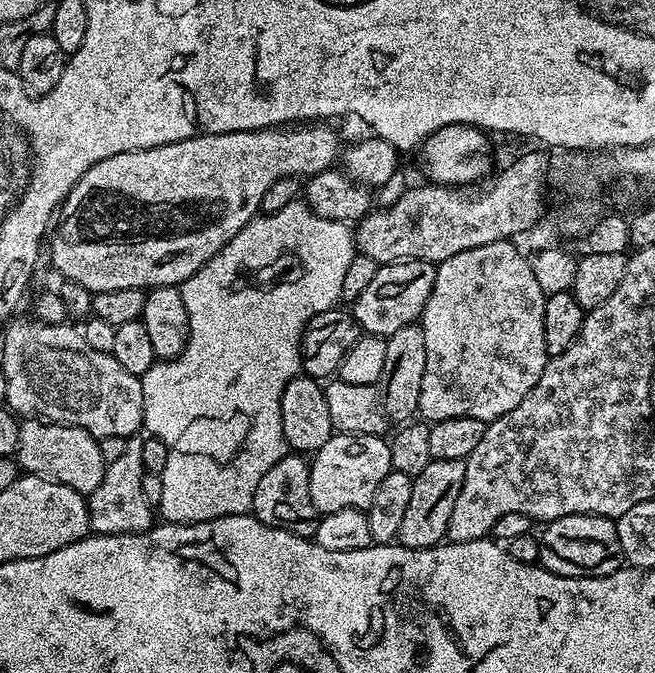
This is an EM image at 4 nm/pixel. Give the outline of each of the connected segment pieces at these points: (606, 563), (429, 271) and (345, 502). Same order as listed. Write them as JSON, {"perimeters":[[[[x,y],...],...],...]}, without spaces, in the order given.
{"perimeters":[[[[570,514],[543,525],[544,533],[539,533],[539,563],[549,572],[560,576],[586,576],[607,574],[621,567],[620,543],[616,520],[607,516],[590,514]]],[[[399,260],[396,264],[377,267],[370,286],[366,286],[351,305],[352,317],[367,335],[386,338],[394,334],[394,330],[402,330],[402,326],[417,323],[424,315],[435,277],[436,265],[425,260]]],[[[334,434],[310,460],[310,498],[321,514],[347,508],[368,509],[382,478],[392,471],[388,440],[370,434]]]]}

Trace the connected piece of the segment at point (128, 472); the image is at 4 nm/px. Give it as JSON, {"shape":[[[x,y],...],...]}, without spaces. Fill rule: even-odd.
{"shape":[[[137,434],[126,439],[126,450],[114,462],[106,465],[102,474],[102,482],[98,482],[98,490],[87,493],[89,529],[98,536],[117,536],[118,534],[134,534],[145,532],[153,527],[154,510],[146,502],[146,494],[142,494],[142,446],[145,437]]]}

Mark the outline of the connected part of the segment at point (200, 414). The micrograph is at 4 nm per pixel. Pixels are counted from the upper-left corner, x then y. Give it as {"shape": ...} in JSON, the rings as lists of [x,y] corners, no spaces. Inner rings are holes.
{"shape":[[[303,202],[282,206],[275,214],[257,215],[253,223],[247,224],[210,262],[206,262],[190,278],[179,285],[182,302],[186,302],[188,315],[188,341],[178,358],[161,360],[150,366],[146,374],[140,377],[142,386],[142,406],[144,407],[144,428],[153,436],[157,436],[168,447],[166,466],[158,475],[162,478],[162,502],[158,509],[161,521],[170,524],[197,524],[203,520],[217,520],[223,516],[243,516],[251,513],[254,502],[254,490],[258,482],[262,482],[262,474],[274,466],[286,455],[286,445],[282,434],[282,410],[280,399],[282,390],[296,376],[301,375],[300,339],[304,337],[304,327],[318,314],[337,307],[341,303],[342,281],[346,278],[346,270],[350,262],[358,254],[354,232],[348,224],[334,222],[330,218],[315,216],[312,209]]]}

